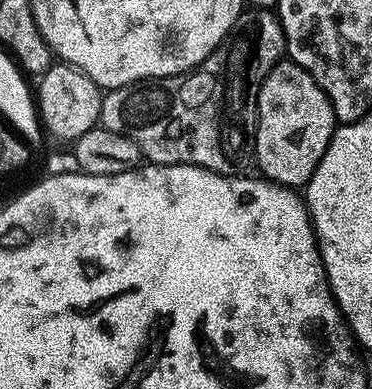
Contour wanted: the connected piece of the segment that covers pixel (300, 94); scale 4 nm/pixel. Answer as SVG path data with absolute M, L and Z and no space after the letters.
M291 60L276 62L263 80L257 97L256 169L261 169L262 171L258 171L268 181L276 182L279 186L304 187L315 168L321 164L323 152L327 152L327 144L331 144L331 136L338 125L337 117L333 114L333 106L316 80L302 66Z

